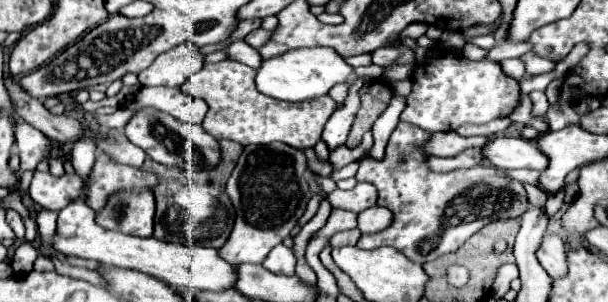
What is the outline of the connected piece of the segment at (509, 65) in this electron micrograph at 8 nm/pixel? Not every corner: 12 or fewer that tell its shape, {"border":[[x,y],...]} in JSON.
{"border":[[519,59],[501,61],[503,73],[521,79],[525,67]]}

